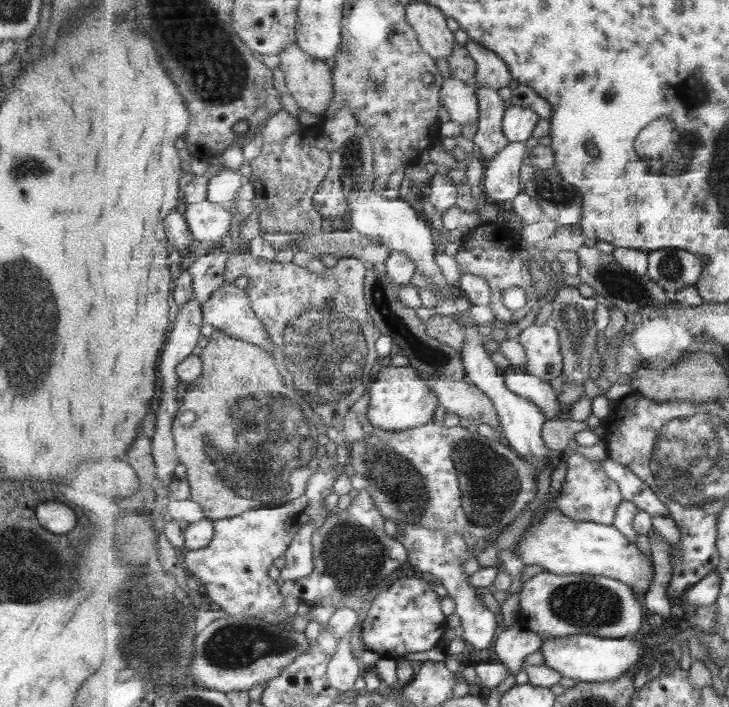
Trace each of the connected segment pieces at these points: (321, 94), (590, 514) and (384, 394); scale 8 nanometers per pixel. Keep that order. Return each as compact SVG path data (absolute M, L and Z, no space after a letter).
M296 43L286 46L279 54L279 59L279 68L285 76L285 85L298 109L321 116L322 112L333 102L336 93L332 68L329 68L324 61L307 54L307 51L301 50Z
M569 452L565 457L568 464L568 475L561 496L558 498L558 505L562 513L576 521L613 525L618 506L624 501L619 483L606 473L599 461L593 462L581 453L575 452Z
M410 364L401 368L383 368L377 382L370 386L370 402L367 411L368 422L375 430L405 431L433 423L435 410L439 408L438 394L429 386L427 379Z

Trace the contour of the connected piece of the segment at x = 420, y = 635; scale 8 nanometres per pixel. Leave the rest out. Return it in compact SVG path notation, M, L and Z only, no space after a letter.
M417 575L398 579L391 586L384 586L384 590L381 587L372 597L368 616L362 623L362 638L365 648L377 654L379 659L398 661L405 654L428 652L437 647L437 644L443 640L445 632L449 630L447 626L448 617L442 610L443 595L444 593L436 580L425 581Z

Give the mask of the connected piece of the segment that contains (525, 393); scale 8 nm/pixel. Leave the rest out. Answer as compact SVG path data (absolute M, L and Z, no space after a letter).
M515 366L505 372L505 377L506 385L515 391L515 394L538 404L539 408L547 415L548 420L559 420L566 416L559 395L555 395L555 390L551 388L549 381L531 375Z

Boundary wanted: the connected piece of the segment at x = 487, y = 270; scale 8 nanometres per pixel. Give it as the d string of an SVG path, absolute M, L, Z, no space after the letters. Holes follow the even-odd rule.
M487 223L480 224L469 230L459 244L458 252L454 255L463 275L473 274L485 278L487 283L489 283L491 291L494 292L489 306L494 314L494 318L512 324L516 323L517 320L521 320L521 318L525 318L529 314L529 310L539 302L540 297L537 294L535 284L533 284L533 276L529 272L529 266L521 258L521 246L522 243L516 240L511 229L507 229L498 223ZM512 287L519 287L526 294L526 303L516 310L511 310L511 308L507 308L503 304L505 290Z

